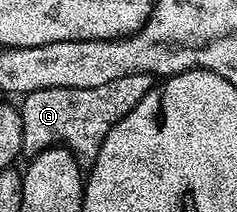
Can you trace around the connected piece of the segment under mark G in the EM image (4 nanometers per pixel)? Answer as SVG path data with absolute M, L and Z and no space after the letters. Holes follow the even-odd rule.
M146 73L118 77L110 81L110 85L98 85L94 89L70 89L69 87L51 87L50 89L38 89L23 96L19 104L20 116L22 117L22 133L24 134L23 154L31 157L39 151L60 144L60 137L72 139L74 125L78 127L78 121L98 121L98 125L104 129L104 119L108 117L115 123L122 121L126 113L130 113L146 97L146 93L154 86L153 76ZM104 111L104 113L102 113ZM88 117L88 119L86 119ZM94 117L94 119L92 119Z

